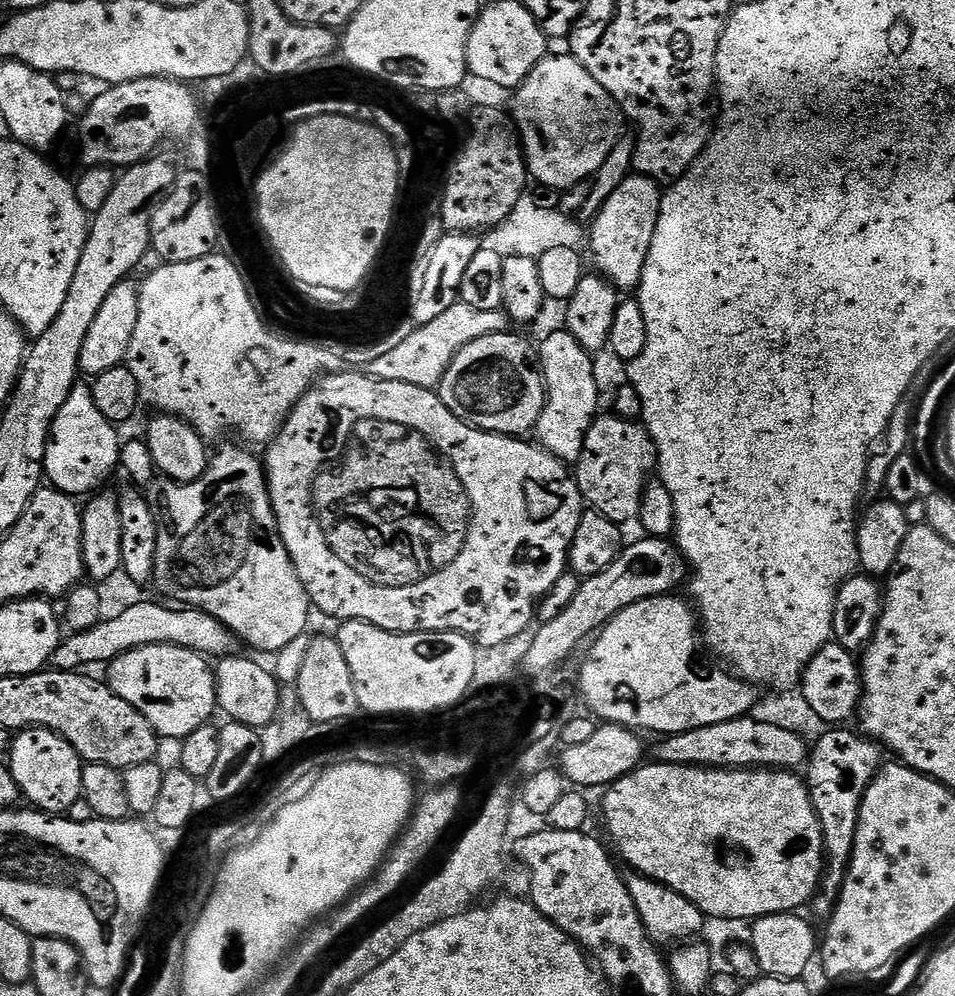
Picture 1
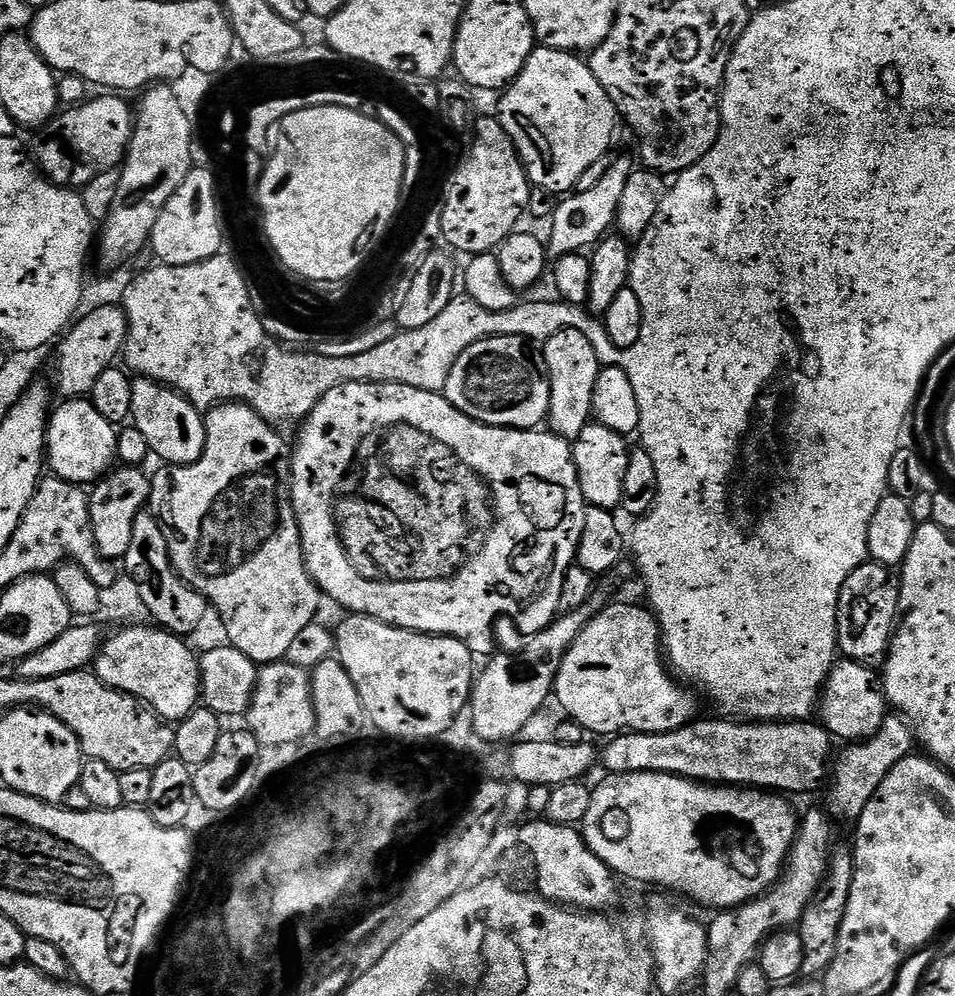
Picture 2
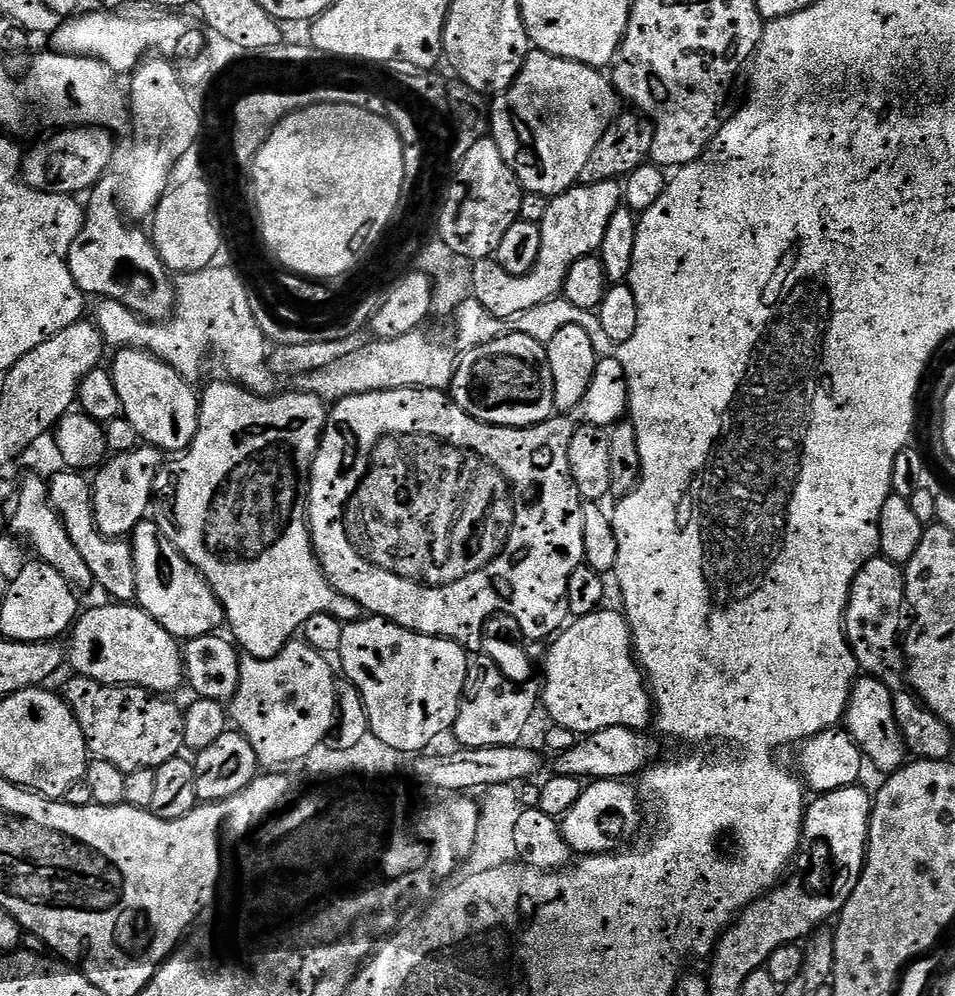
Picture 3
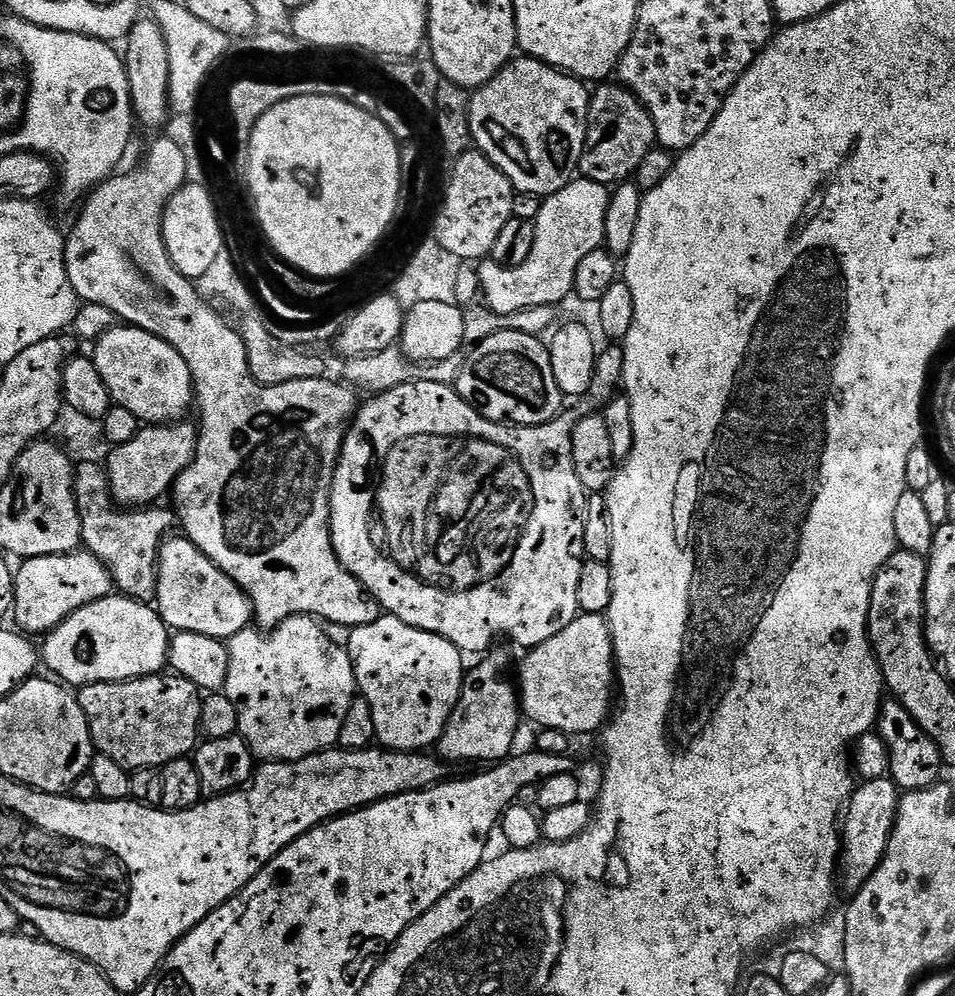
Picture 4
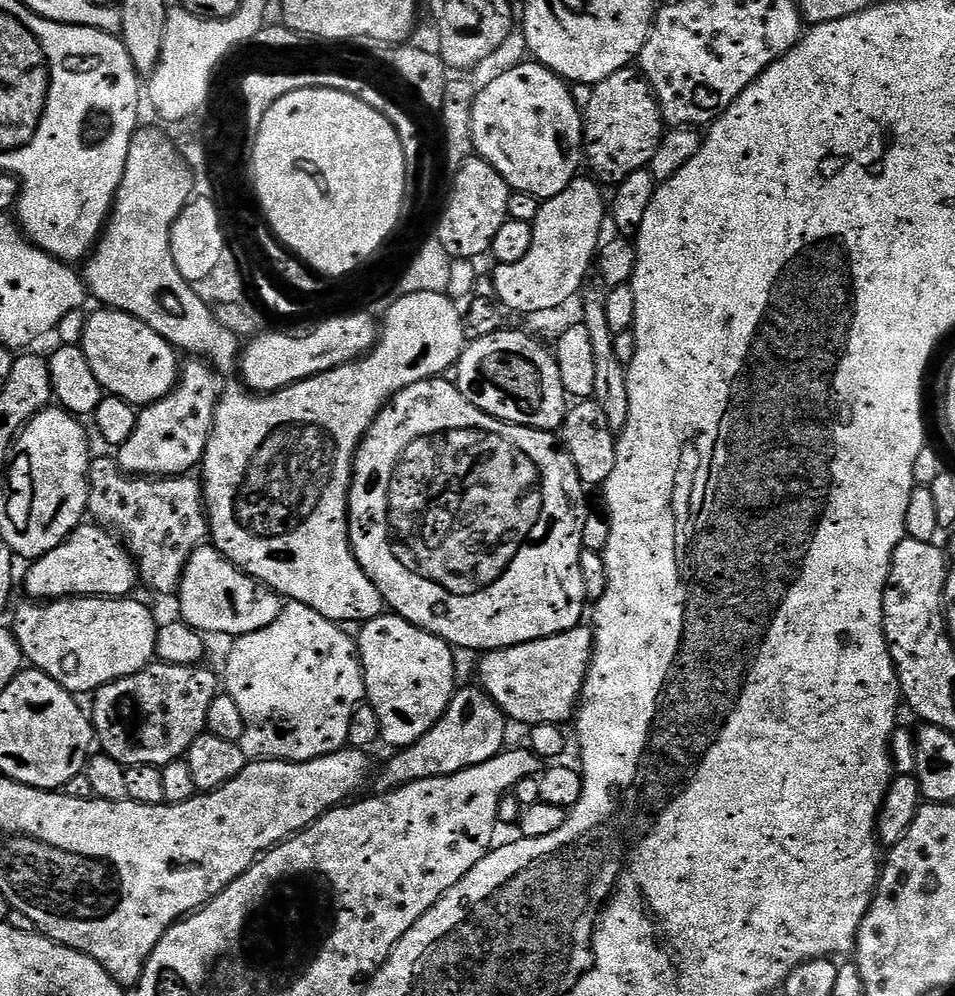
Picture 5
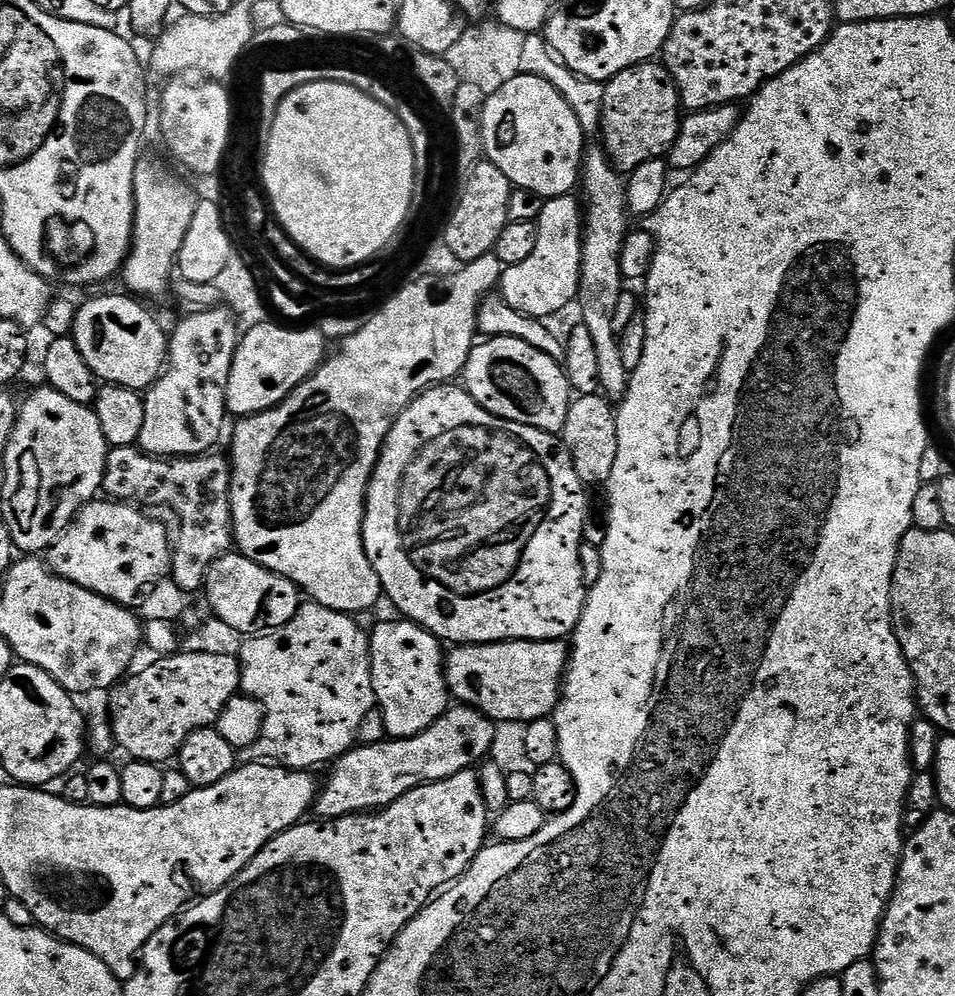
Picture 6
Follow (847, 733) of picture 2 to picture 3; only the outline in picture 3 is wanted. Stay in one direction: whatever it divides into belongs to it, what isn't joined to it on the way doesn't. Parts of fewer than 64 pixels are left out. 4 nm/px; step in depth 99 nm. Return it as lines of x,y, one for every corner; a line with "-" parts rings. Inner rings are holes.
867,674
861,675
856,682
852,697
849,700
848,711
846,713
846,731
854,738
854,742
864,751
865,757
883,774
891,774
903,768
909,759
910,753
904,736
900,732
900,717
898,715
898,696
888,689
889,685
885,681
877,680
876,677

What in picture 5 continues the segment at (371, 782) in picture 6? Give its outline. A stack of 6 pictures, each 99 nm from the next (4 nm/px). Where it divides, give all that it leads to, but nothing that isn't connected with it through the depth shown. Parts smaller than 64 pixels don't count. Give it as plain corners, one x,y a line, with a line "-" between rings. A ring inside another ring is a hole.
479,686
461,687
452,697
450,706
442,717
426,735
418,738
408,748
401,748
388,760
388,765
380,772
380,788
391,790
400,788
415,780
438,778
458,774
470,766
478,766
499,752
505,751
504,711
488,697
488,693

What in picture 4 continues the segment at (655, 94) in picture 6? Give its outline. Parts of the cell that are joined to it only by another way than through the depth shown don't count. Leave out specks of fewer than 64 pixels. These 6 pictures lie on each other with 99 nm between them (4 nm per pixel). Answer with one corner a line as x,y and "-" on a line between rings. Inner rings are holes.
623,86
600,88
594,92
594,108
604,116
612,116
590,132
591,143
587,145
580,160
579,175
585,180
615,186
631,181
635,172
639,173
647,158
658,144
658,125
652,113
634,93

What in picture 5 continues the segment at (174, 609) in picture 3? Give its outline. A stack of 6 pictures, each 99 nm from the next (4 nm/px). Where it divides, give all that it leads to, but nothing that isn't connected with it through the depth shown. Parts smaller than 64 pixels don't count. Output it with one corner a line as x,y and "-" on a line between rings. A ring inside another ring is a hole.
205,542
190,554
180,580
179,619
201,634
217,632
220,636
235,638
262,630
278,618
282,597
272,588
267,588
253,576
247,576
219,552
211,543

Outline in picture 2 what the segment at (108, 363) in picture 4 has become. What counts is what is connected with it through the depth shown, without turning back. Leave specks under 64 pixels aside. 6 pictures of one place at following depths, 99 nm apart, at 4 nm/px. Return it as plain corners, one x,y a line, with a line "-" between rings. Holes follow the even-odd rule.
136,378
132,381
131,423
142,430
153,457
161,456
165,465
193,464
202,458
206,446
206,426
201,409
195,408
183,394
156,380

